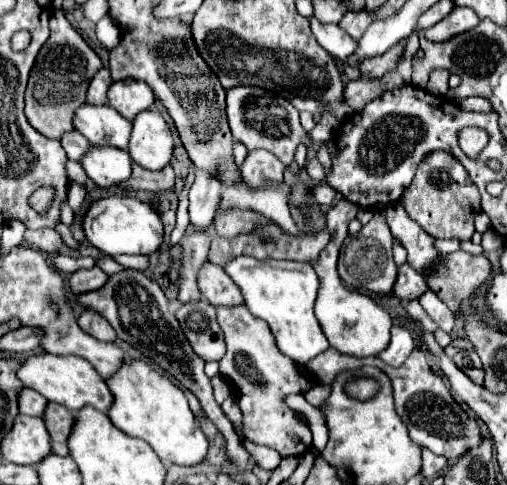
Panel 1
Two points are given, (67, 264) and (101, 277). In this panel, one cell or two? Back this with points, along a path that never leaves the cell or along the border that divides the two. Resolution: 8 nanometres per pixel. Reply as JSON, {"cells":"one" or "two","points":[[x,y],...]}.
{"cells":"two","points":[[68,277],[70,275],[73,275],[75,272],[78,272],[79,270],[89,269],[96,265]]}

